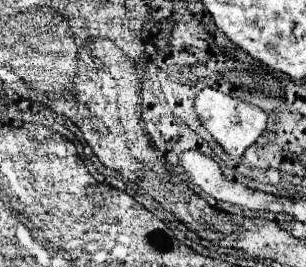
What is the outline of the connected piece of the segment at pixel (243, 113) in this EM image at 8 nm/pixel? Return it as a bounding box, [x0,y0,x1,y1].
[194,88,268,158]

